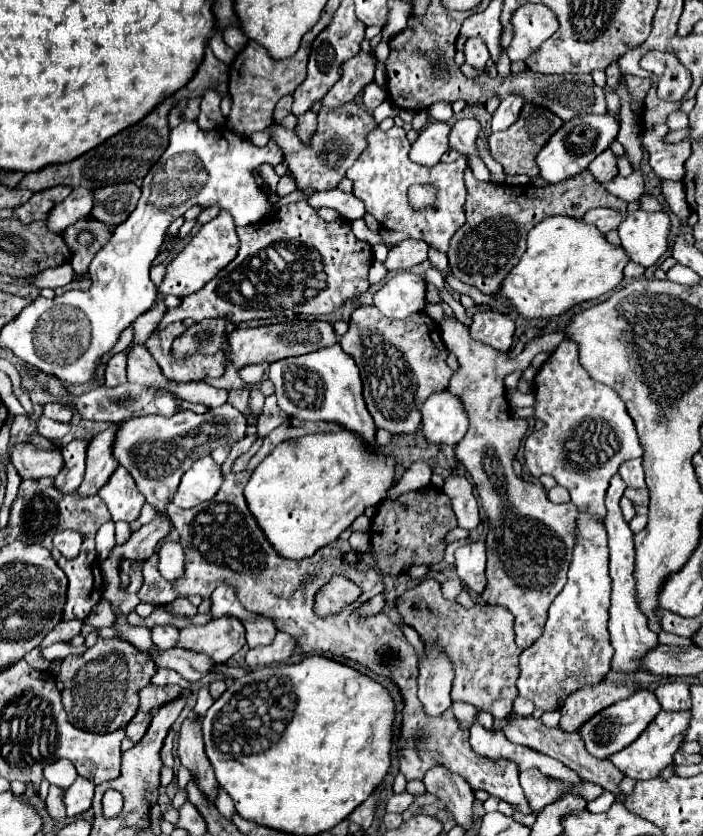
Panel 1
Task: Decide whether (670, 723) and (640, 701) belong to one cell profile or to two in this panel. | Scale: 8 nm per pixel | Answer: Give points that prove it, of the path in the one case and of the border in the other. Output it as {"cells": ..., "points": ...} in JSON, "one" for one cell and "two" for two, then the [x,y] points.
{"cells":"two","points":[[609,759],[613,754],[619,753],[623,748],[630,746],[635,740],[638,740],[639,736],[648,729],[650,723],[662,711]]}

